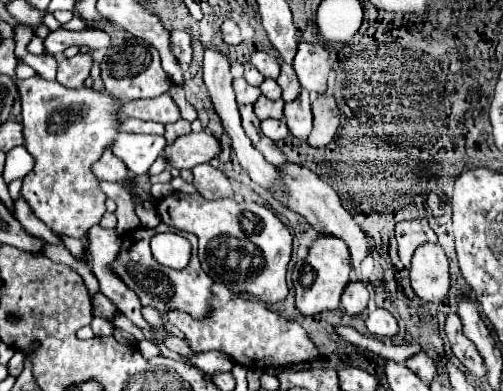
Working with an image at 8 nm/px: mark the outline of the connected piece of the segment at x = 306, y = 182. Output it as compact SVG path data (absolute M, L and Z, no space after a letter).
M287 163L285 169L281 171L281 179L283 183L287 185L289 189L289 197L287 195L281 195L279 193L275 195L285 207L289 207L291 211L303 215L307 219L307 223L311 225L311 229L317 233L317 235L333 235L333 237L339 237L347 243L349 251L351 251L351 259L353 259L353 267L357 271L357 279L359 281L365 281L363 275L361 275L361 263L363 259L369 255L369 245L367 245L367 237L363 233L363 229L359 225L355 225L353 217L343 209L341 201L339 201L339 195L319 177L315 175L313 171L305 169L305 167L299 167L299 165L293 165L293 163Z

